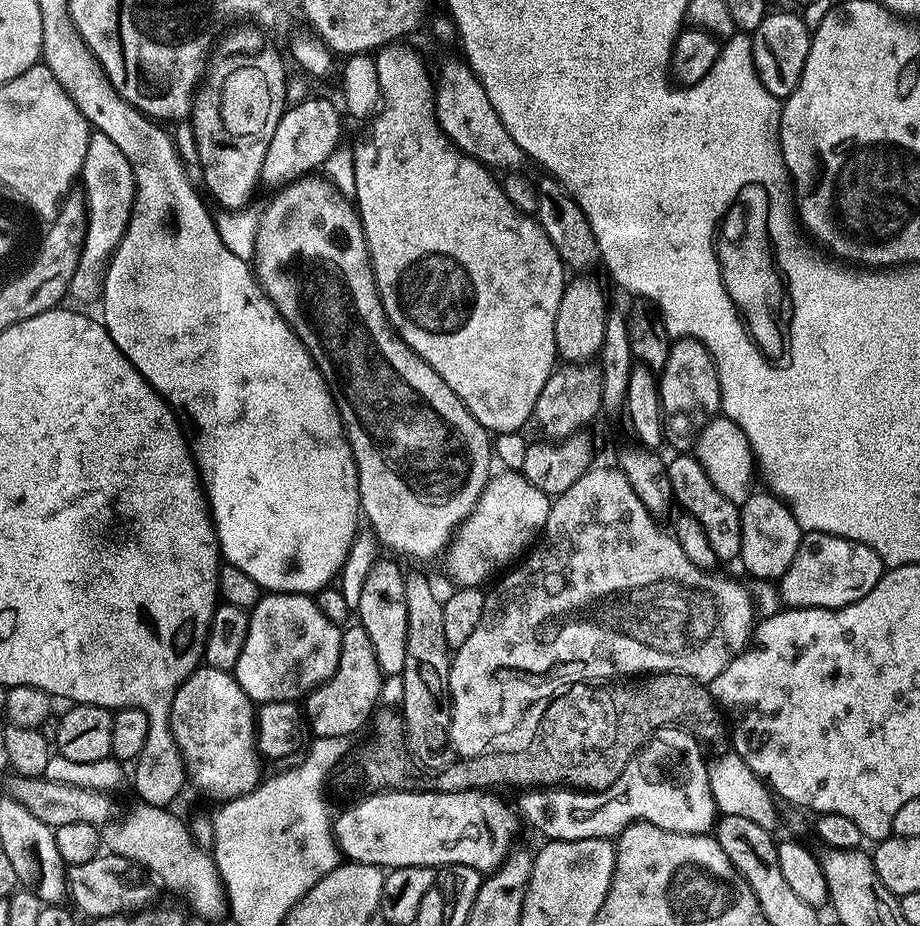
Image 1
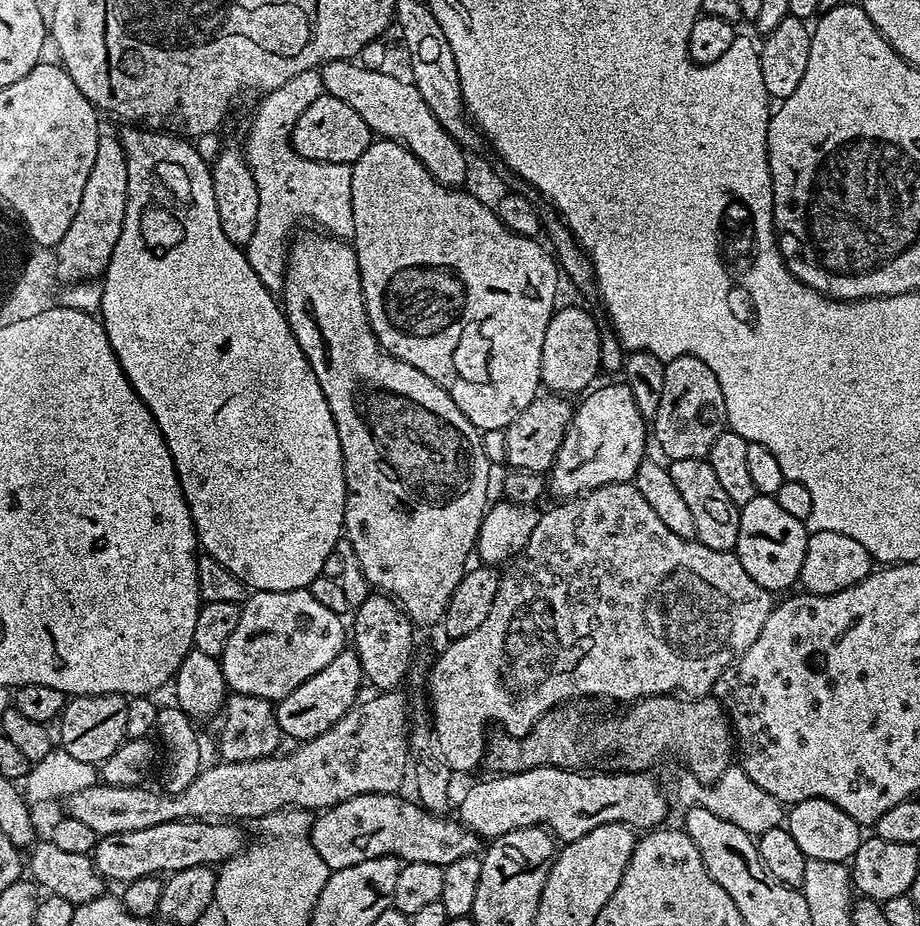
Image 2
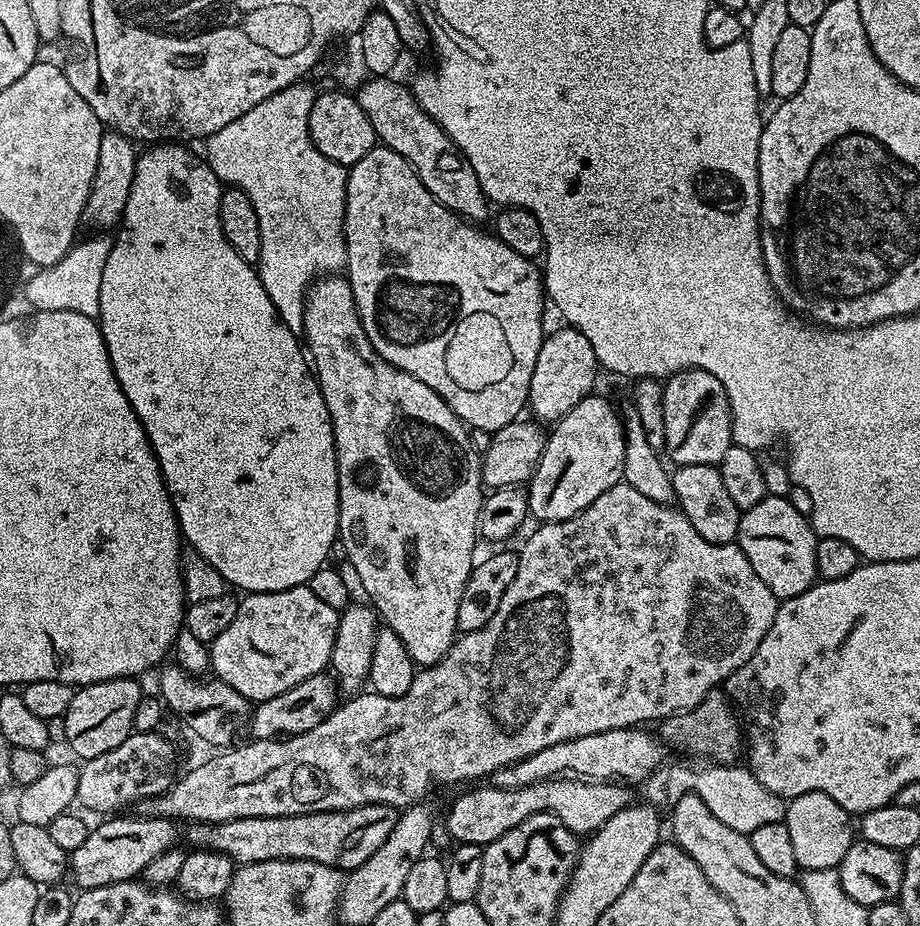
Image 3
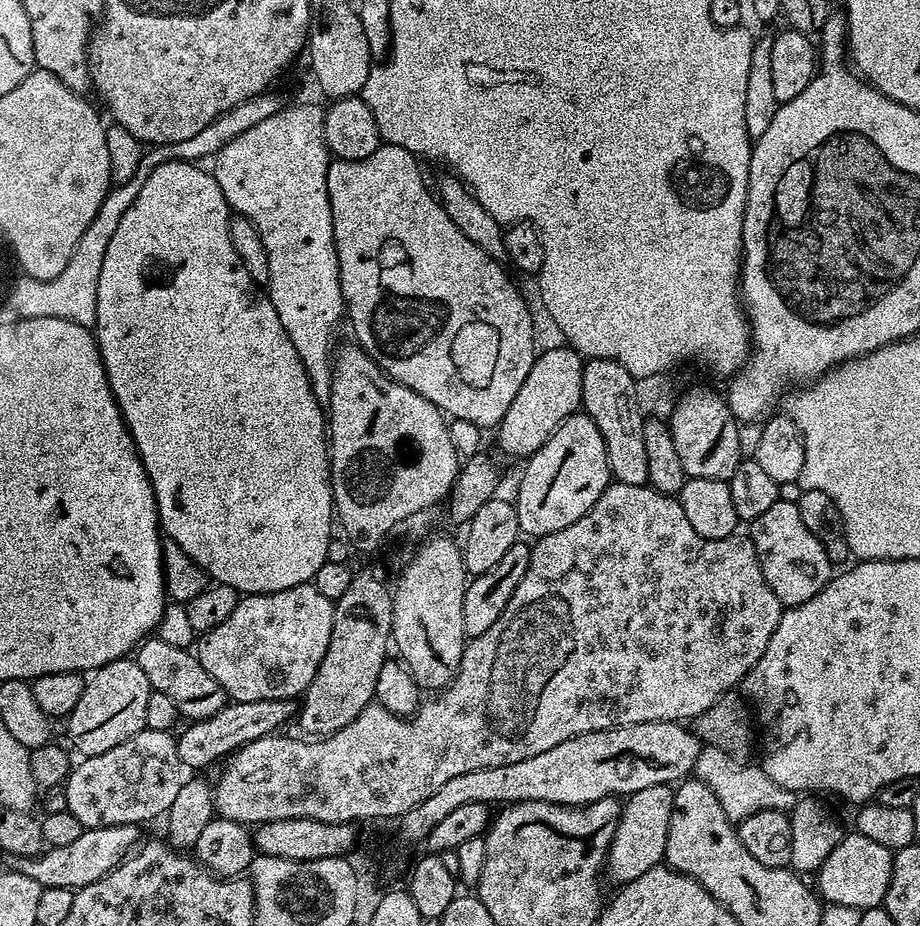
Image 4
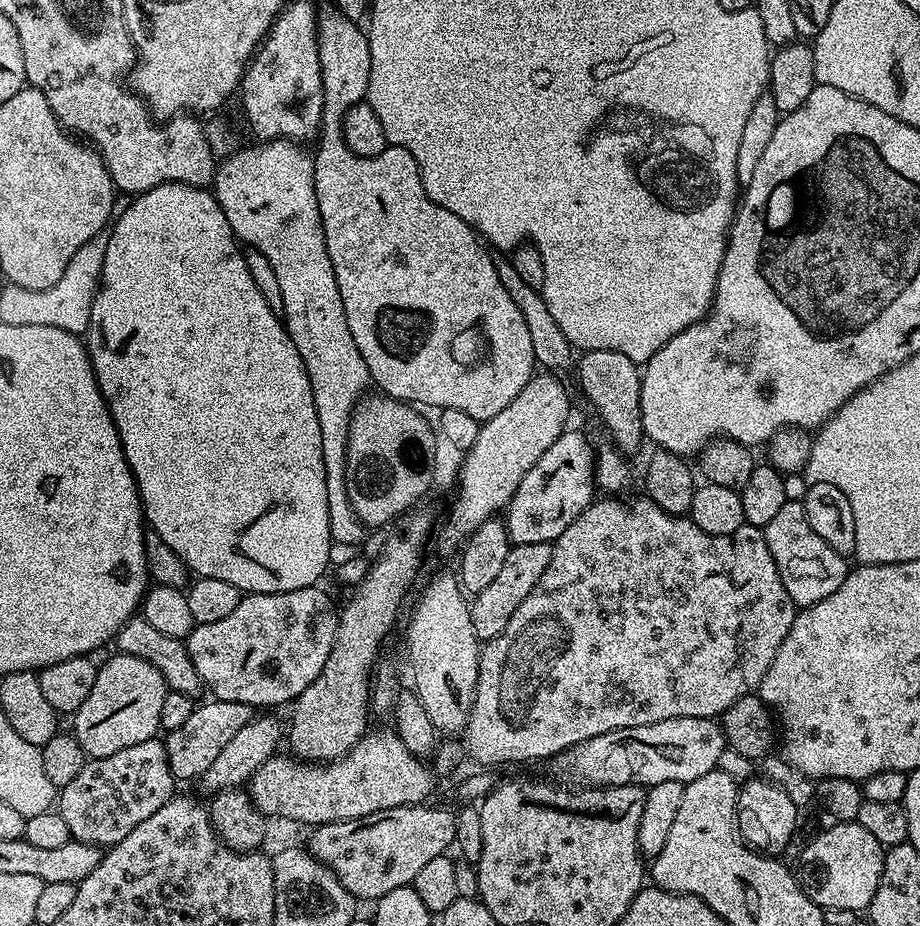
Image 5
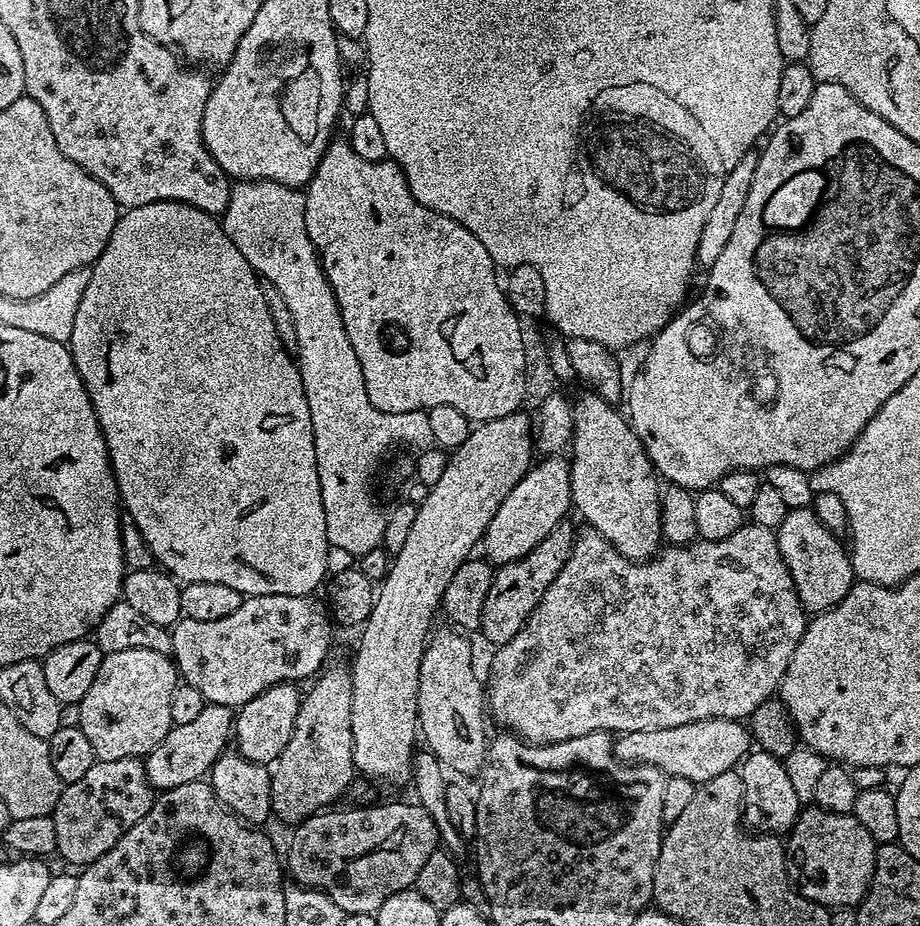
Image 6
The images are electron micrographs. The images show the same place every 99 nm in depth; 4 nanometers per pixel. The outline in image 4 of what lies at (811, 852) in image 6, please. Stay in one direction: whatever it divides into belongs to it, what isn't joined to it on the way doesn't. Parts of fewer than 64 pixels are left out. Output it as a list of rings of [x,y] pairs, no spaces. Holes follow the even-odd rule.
[[[853,831],[851,835],[844,834],[834,850],[831,850],[830,856],[822,862],[814,876],[815,887],[829,905],[837,904],[859,910],[881,907],[890,886],[893,849],[878,846],[878,842],[866,838],[858,831]]]

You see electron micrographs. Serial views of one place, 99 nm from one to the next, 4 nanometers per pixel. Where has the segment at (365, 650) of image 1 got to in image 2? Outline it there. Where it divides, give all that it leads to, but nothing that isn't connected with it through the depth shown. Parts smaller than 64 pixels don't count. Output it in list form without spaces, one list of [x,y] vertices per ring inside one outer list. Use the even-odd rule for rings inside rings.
[[[345,646],[330,662],[330,666],[322,666],[318,674],[306,678],[298,690],[290,690],[286,698],[276,704],[276,717],[281,733],[292,742],[303,742],[318,738],[318,734],[326,734],[340,721],[351,708],[356,707],[360,696],[360,684],[365,683],[364,671],[355,647]]]

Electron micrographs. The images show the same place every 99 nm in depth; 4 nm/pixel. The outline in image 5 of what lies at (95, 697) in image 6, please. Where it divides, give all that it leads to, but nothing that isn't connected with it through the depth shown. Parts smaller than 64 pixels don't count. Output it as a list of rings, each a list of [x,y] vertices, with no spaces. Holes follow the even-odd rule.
[[[112,654],[96,670],[94,686],[86,694],[86,702],[74,713],[74,735],[85,757],[108,756],[135,746],[147,739],[157,738],[161,731],[162,698],[170,691],[162,674],[142,658]]]

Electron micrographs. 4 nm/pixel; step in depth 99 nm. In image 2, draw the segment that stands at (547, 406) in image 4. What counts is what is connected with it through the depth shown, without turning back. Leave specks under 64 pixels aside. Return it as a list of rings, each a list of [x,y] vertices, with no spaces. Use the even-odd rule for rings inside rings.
[[[564,306],[557,307],[556,311],[553,312],[550,318],[550,326],[546,326],[546,338],[542,338],[542,370],[540,371],[540,382],[541,385],[549,393],[552,394],[569,394],[568,392],[580,392],[583,393],[585,390],[583,388],[588,388],[596,380],[596,375],[601,375],[602,369],[600,367],[600,356],[599,356],[599,346],[600,346],[600,335],[602,333],[601,326],[596,325],[596,320],[587,312],[584,308],[564,308]]]

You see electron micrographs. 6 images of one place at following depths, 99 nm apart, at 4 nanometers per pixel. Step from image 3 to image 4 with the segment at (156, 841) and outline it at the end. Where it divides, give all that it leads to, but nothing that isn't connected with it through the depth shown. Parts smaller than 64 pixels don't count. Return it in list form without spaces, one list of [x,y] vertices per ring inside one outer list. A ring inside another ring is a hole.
[[[135,824],[102,826],[101,828],[85,828],[75,842],[57,848],[45,847],[37,856],[5,855],[3,867],[9,872],[26,874],[26,878],[34,878],[44,888],[85,888],[90,882],[98,882],[114,866],[118,866],[141,843],[141,829]]]

